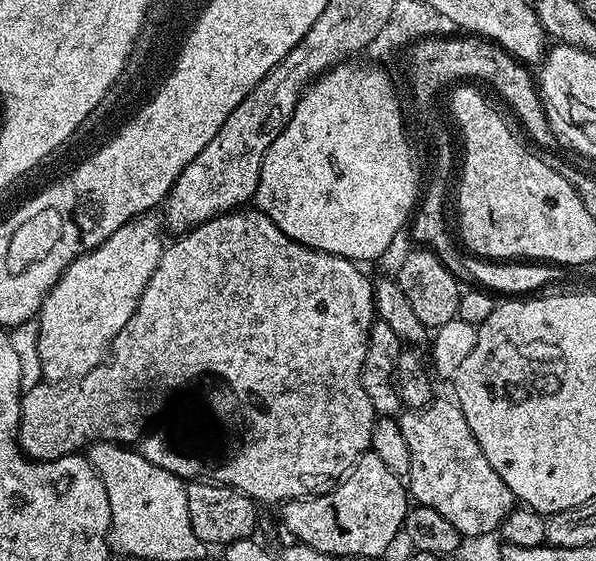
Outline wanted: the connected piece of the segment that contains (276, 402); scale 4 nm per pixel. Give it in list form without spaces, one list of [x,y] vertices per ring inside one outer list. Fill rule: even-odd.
[[[235,210],[221,216],[215,216],[212,220],[205,220],[204,223],[197,224],[189,232],[179,235],[175,239],[178,240],[175,244],[167,243],[163,247],[160,262],[156,266],[152,278],[148,278],[148,286],[144,286],[144,294],[140,294],[140,302],[136,306],[132,318],[128,318],[124,330],[120,330],[120,334],[116,334],[116,338],[110,344],[110,351],[106,353],[101,364],[96,365],[92,370],[88,370],[88,374],[84,374],[79,380],[73,382],[63,384],[58,382],[43,382],[37,384],[35,388],[25,389],[24,395],[22,396],[20,422],[18,423],[18,444],[31,460],[55,460],[61,456],[78,454],[83,451],[82,447],[85,444],[90,444],[93,440],[96,440],[95,442],[125,445],[127,448],[134,449],[135,452],[138,452],[146,458],[148,462],[162,467],[164,470],[181,477],[186,482],[194,482],[201,478],[206,482],[224,484],[228,488],[235,488],[237,492],[243,492],[245,496],[250,497],[255,502],[261,502],[263,500],[264,503],[275,504],[275,506],[281,505],[287,500],[296,500],[305,497],[307,495],[306,483],[309,480],[330,480],[329,482],[334,482],[339,478],[345,477],[350,469],[357,464],[358,457],[371,447],[370,439],[374,436],[374,420],[376,421],[374,407],[368,398],[368,394],[364,394],[364,386],[362,385],[362,367],[364,366],[364,354],[366,353],[366,339],[370,336],[370,325],[376,319],[374,285],[372,280],[358,269],[361,267],[355,261],[304,246],[300,242],[288,238],[278,229],[276,222],[272,222],[272,218],[268,218],[262,211],[246,211],[250,210]]]

